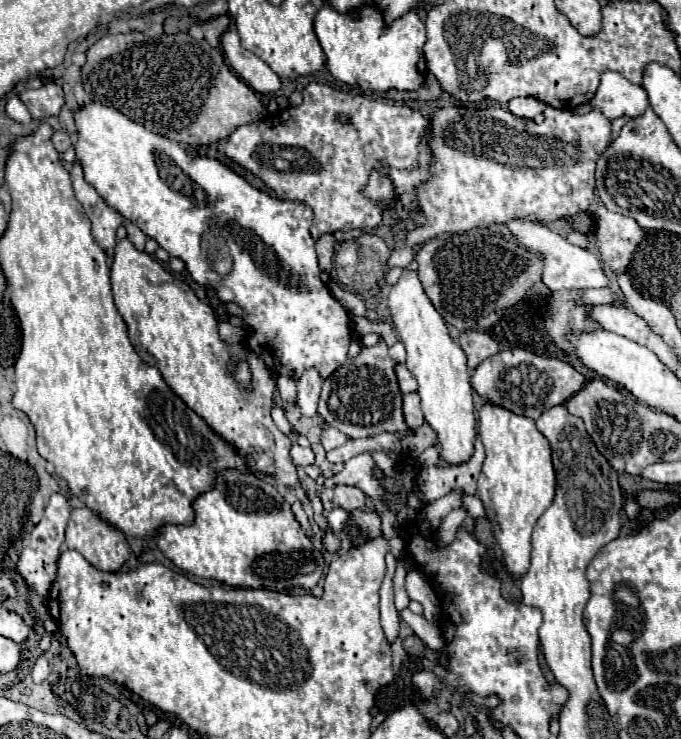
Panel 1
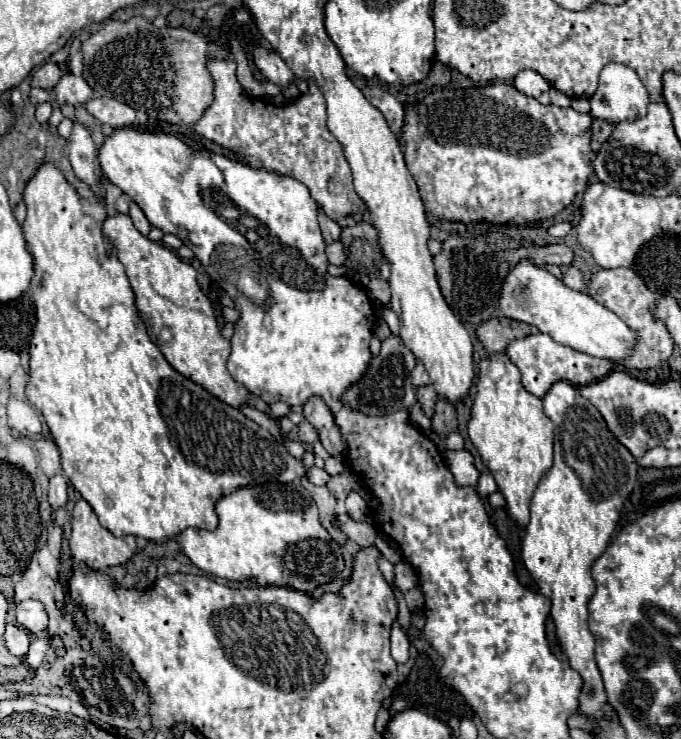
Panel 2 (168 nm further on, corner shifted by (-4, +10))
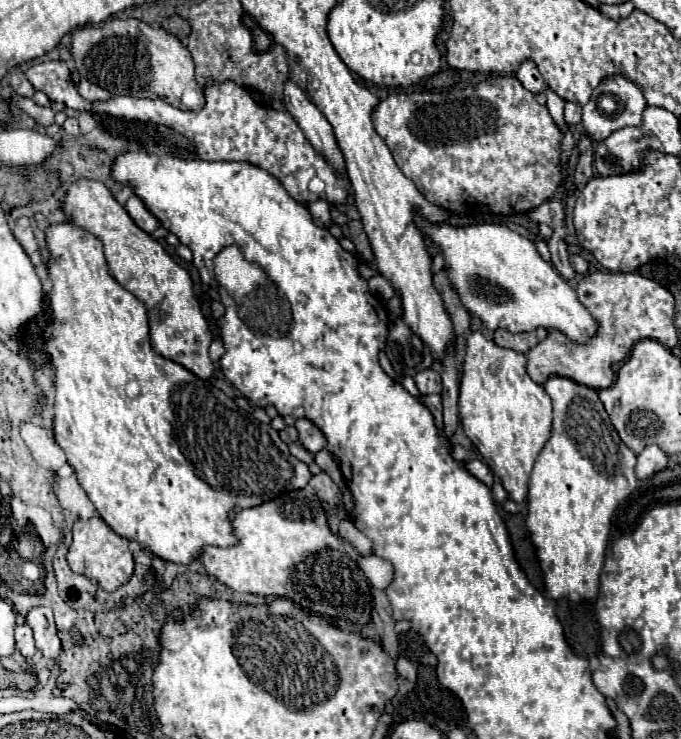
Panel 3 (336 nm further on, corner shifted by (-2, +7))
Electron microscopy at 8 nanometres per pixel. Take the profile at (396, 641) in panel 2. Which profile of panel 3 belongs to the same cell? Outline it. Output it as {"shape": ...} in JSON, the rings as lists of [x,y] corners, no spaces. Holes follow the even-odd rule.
{"shape":[[[400,657],[400,659],[398,659],[396,669],[398,669],[398,673],[400,673],[404,679],[416,681],[416,667],[414,667],[406,657]]]}

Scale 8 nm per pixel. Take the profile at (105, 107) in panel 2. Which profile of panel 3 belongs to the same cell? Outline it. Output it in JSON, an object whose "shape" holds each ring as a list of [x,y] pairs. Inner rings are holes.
{"shape":[[[64,61],[38,63],[26,69],[28,81],[36,91],[44,91],[50,101],[64,103],[66,107],[78,111],[98,111],[124,119],[154,121],[158,125],[172,127],[174,131],[188,137],[196,153],[206,161],[248,161],[268,173],[272,173],[284,189],[298,201],[308,205],[310,201],[324,199],[332,205],[344,203],[350,191],[346,177],[338,177],[326,159],[314,151],[314,147],[304,137],[298,123],[290,117],[288,111],[276,111],[270,107],[260,107],[246,89],[238,87],[232,81],[206,87],[206,105],[202,111],[182,111],[168,105],[162,99],[140,99],[140,97],[112,97],[104,103],[88,103],[74,91],[74,83],[68,77],[68,67]]]}

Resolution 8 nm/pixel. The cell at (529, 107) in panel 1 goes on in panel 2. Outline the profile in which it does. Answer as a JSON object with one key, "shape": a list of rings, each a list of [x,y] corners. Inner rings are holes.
{"shape":[[[522,70],[516,78],[514,78],[514,88],[530,98],[540,98],[542,92],[548,92],[550,90],[550,84],[540,76],[536,74],[534,70]]]}

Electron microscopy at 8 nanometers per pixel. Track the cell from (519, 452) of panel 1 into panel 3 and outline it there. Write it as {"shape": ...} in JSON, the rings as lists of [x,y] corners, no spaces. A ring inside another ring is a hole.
{"shape":[[[472,331],[466,339],[458,409],[464,435],[474,443],[492,473],[502,479],[510,499],[516,503],[524,501],[528,495],[530,469],[552,429],[552,401],[544,385],[530,379],[526,355],[498,347],[480,331]]]}

